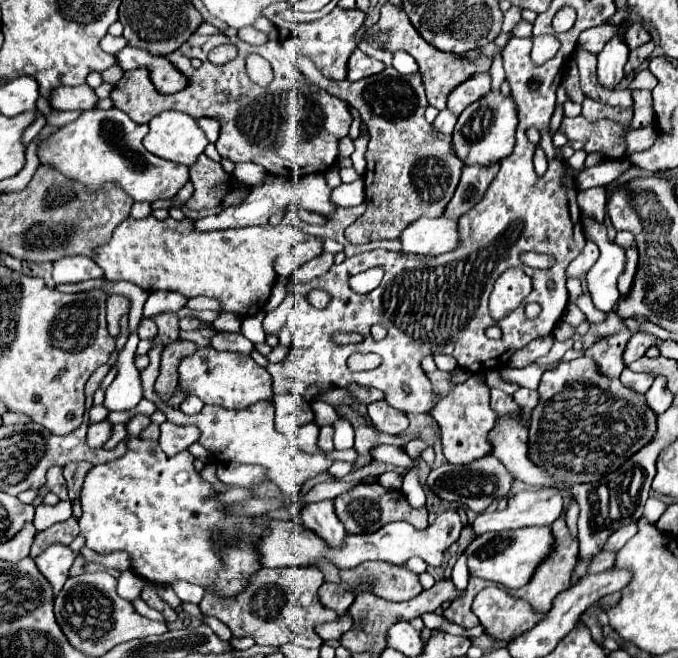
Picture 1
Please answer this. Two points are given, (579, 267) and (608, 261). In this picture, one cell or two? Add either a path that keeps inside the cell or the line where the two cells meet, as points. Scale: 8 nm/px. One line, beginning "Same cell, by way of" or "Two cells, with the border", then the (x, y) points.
Two cells, with the border (584, 280), (600, 256), (599, 247), (587, 236)

